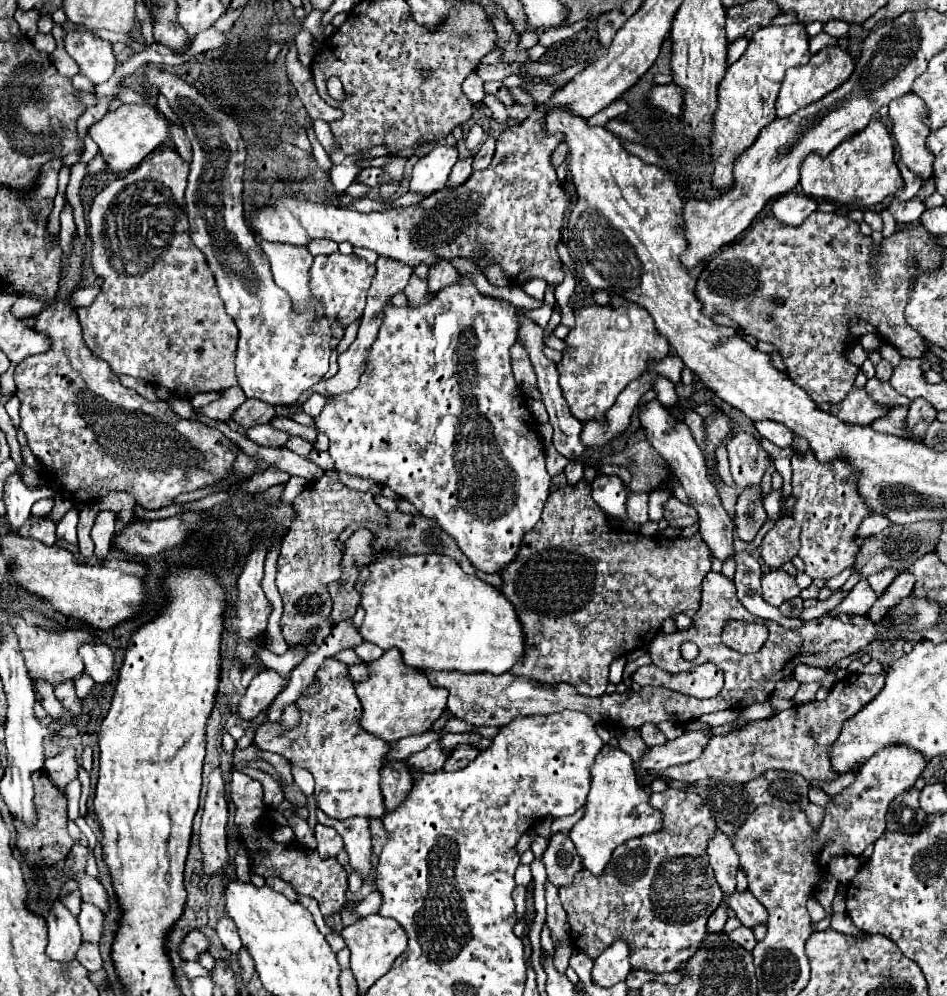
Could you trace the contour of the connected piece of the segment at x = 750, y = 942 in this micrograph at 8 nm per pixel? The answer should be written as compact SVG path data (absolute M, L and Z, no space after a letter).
M737 928L737 930L733 930L731 934L729 934L729 938L731 940L735 940L737 944L741 944L745 950L753 950L755 948L755 944L757 944L757 940L755 940L755 936L753 936L753 930L751 928Z

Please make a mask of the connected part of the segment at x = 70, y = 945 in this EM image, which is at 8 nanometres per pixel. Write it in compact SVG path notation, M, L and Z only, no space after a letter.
M53 902L47 918L47 928L49 928L49 944L45 950L47 956L59 962L77 960L77 952L83 944L81 928L75 916L63 904Z

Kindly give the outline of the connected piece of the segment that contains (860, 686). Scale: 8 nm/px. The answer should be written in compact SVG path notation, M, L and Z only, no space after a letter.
M853 674L847 680L837 680L829 690L827 700L797 704L789 710L777 712L767 720L749 722L741 730L715 736L711 744L705 748L703 756L681 766L671 766L667 770L651 770L649 778L669 776L673 780L681 780L687 784L699 782L703 778L719 778L733 780L737 784L747 784L755 780L767 770L787 770L801 774L813 788L821 790L821 782L833 782L841 774L831 768L831 748L839 738L841 726L845 720L855 716L865 704L869 704L885 686L885 676L869 676L869 674Z

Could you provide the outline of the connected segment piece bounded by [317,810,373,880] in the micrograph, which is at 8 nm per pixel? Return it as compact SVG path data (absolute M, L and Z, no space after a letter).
M317 810L317 820L327 826L335 826L335 830L345 840L345 850L349 854L351 868L359 872L363 880L371 876L371 834L369 834L369 818L347 818L347 820L333 820Z

